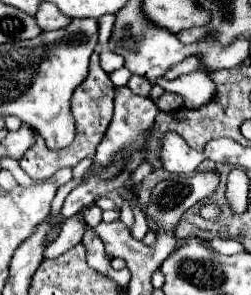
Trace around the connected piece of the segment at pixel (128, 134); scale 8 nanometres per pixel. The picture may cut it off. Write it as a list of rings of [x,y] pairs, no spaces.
[[[115,87],[115,97],[113,97],[113,103],[115,103],[115,115],[111,119],[111,125],[103,137],[103,141],[99,143],[97,147],[97,153],[95,153],[95,161],[93,165],[103,165],[107,167],[111,157],[115,153],[127,153],[127,157],[131,157],[141,145],[143,145],[143,133],[153,125],[153,119],[157,115],[157,105],[151,101],[151,99],[145,99],[145,97],[139,97],[135,95],[131,89],[127,87]]]

